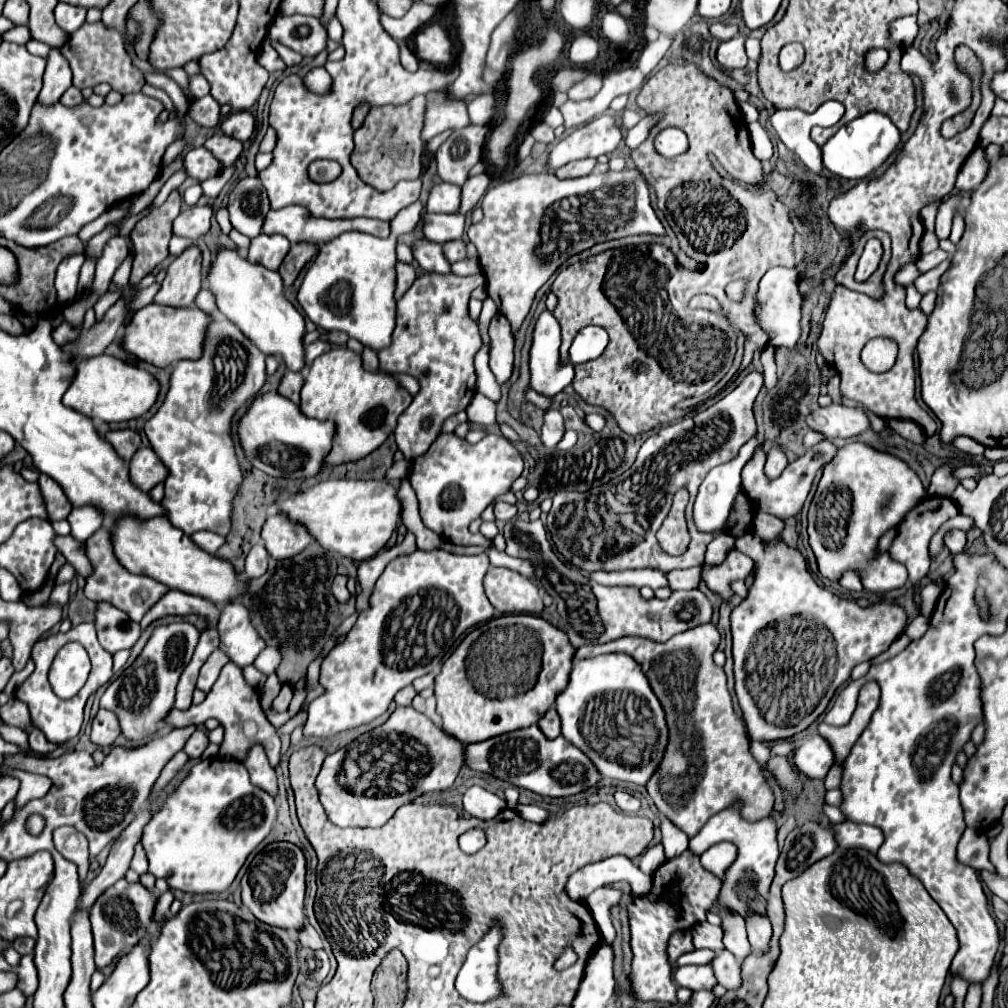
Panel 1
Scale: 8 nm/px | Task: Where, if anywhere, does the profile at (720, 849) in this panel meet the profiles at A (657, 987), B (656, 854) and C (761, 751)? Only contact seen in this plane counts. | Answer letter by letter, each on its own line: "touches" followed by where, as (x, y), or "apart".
A: touches (708, 871)
B: apart
C: apart

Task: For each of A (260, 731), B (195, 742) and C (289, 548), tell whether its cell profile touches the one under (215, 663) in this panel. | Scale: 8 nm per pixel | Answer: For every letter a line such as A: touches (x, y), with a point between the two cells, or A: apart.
A: touches (218, 676)
B: apart
C: apart

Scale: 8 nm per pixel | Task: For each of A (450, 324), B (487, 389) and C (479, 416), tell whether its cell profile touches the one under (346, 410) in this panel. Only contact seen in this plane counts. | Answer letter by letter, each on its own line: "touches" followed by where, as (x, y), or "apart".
A: touches (400, 414)
B: apart
C: apart

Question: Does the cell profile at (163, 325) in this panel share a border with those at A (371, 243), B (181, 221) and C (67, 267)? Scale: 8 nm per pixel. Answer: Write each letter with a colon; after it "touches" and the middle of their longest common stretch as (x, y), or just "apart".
A: apart
B: apart
C: apart

